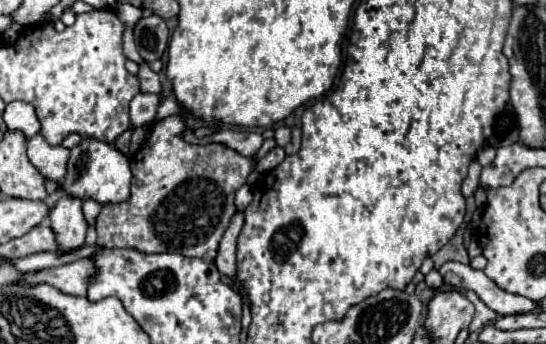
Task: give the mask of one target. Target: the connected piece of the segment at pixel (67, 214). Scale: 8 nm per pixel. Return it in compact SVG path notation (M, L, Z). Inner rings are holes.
M63 195L49 215L51 229L57 235L61 251L81 247L85 243L87 219L83 215L83 199Z

